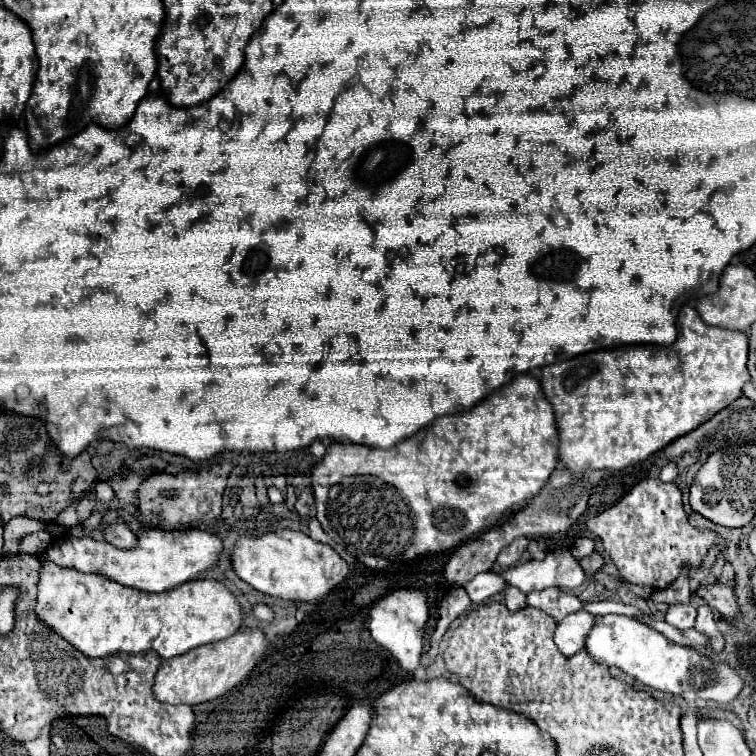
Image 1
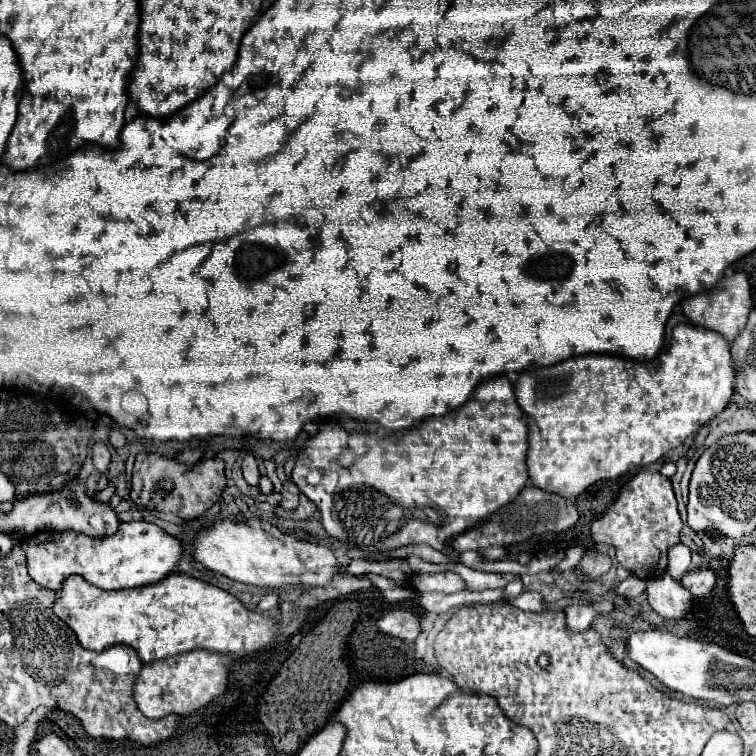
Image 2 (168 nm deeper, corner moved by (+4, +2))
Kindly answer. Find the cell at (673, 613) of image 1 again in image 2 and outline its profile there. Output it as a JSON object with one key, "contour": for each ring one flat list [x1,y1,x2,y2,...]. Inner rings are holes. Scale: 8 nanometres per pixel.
{"contour":[[667,572,657,578,647,580,647,600,651,608,665,620,683,618,692,608,692,595,681,582,671,578]]}

